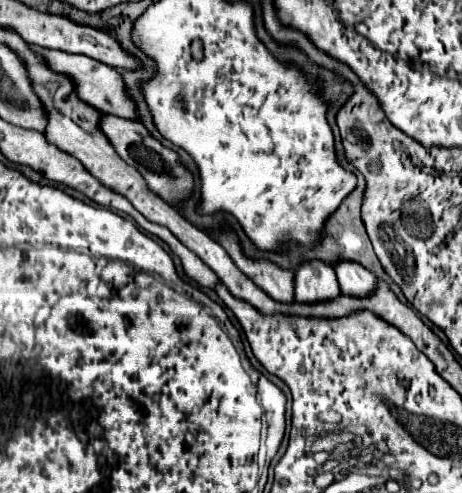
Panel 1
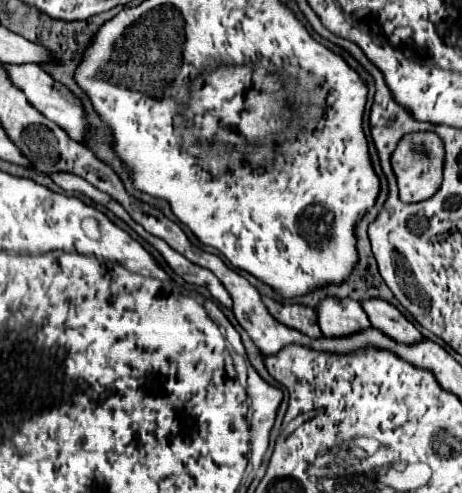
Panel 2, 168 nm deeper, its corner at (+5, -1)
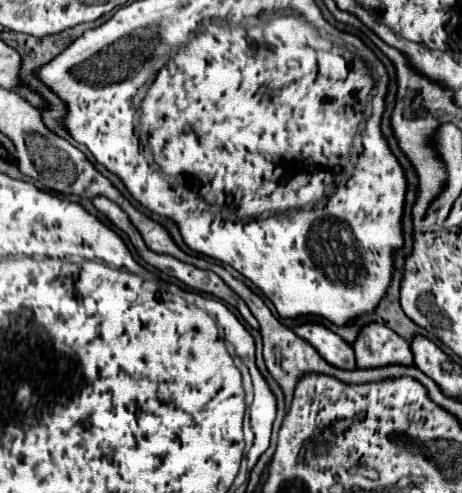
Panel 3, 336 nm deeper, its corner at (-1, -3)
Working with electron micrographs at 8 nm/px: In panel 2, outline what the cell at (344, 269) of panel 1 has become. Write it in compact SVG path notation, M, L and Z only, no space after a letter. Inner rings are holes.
M370 297L370 299L362 299L360 305L370 317L370 323L382 333L390 335L392 339L400 343L414 343L422 339L420 331L392 303L378 297Z

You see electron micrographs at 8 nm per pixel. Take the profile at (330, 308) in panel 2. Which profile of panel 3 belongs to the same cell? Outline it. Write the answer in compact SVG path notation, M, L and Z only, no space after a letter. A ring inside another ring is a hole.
M380 323L364 327L358 341L354 343L354 351L360 369L386 367L386 365L404 365L404 367L414 365L410 343Z

